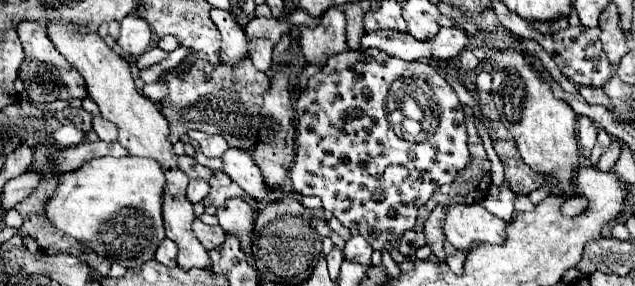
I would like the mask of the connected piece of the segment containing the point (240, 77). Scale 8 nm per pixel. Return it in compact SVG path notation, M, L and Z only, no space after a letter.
M194 56L186 58L190 68L182 64L182 72L168 72L164 76L168 84L168 96L160 102L162 114L170 122L170 140L176 142L188 130L200 130L206 134L220 134L230 148L252 152L258 144L262 130L260 108L264 104L264 92L270 88L270 78L256 70L252 60L246 58L236 66L230 64L204 64Z

